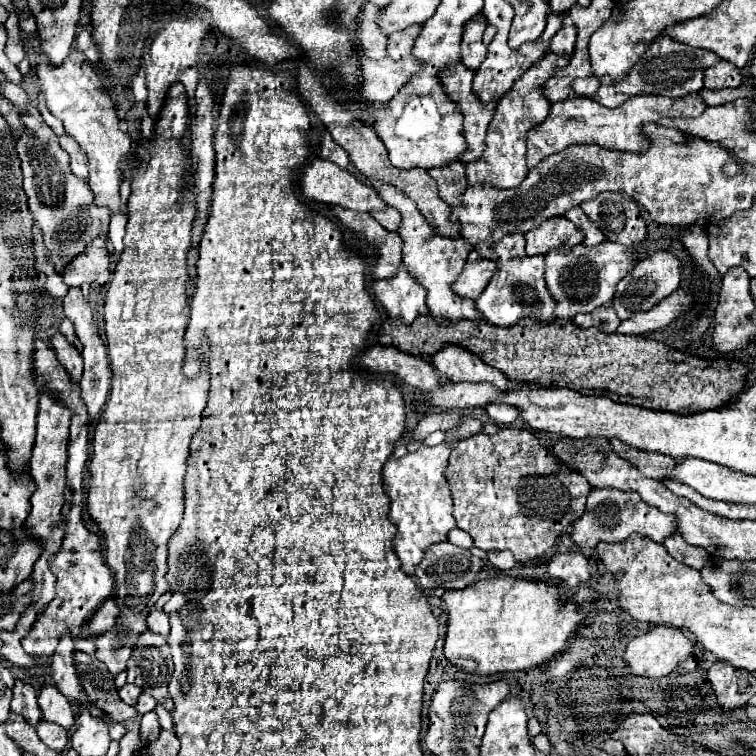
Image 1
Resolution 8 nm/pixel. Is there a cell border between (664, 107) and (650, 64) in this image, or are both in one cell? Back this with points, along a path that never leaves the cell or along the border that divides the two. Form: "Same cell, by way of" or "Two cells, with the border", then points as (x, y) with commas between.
Two cells, with the border (607, 107), (617, 108), (617, 106), (621, 106), (629, 98), (645, 94), (660, 94), (669, 98), (678, 98), (685, 97), (693, 92), (699, 92)

